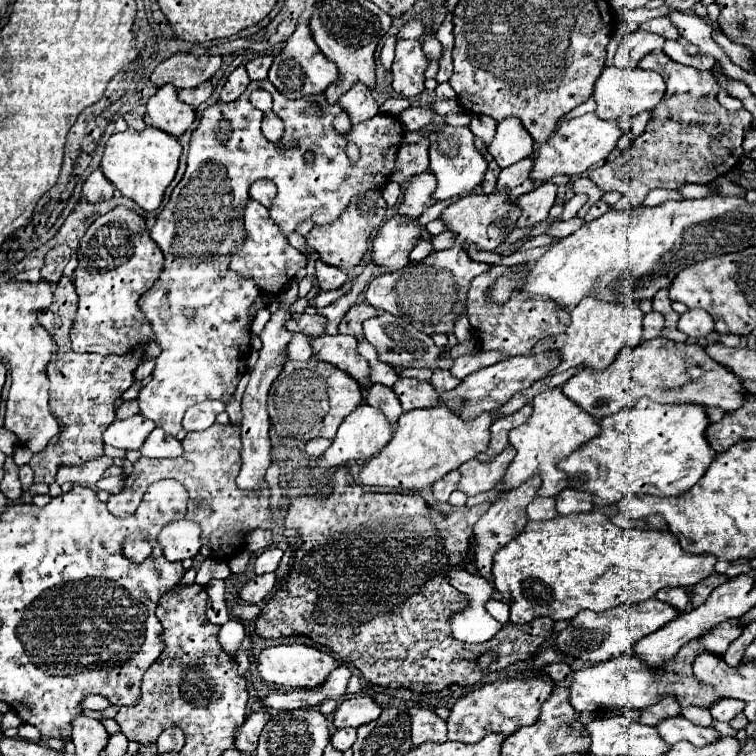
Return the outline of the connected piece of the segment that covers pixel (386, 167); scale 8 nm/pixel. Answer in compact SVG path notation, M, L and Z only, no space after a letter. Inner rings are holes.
M253 81L235 103L225 105L219 101L207 107L199 121L199 127L193 131L187 155L187 171L179 185L173 189L169 203L157 215L157 221L151 229L151 239L161 247L165 255L165 269L159 275L157 283L139 301L141 311L153 325L153 333L161 347L161 355L155 359L155 369L151 373L153 381L141 389L137 401L141 415L151 419L157 427L165 429L167 433L177 435L181 431L181 419L191 405L201 403L205 399L219 399L227 403L233 397L237 383L247 369L247 357L251 353L249 307L261 295L261 291L257 289L257 285L253 285L253 281L237 277L237 273L229 271L229 253L233 253L233 249L245 239L241 213L247 205L247 191L251 183L255 183L257 179L271 179L277 185L277 197L269 207L269 214L281 227L281 231L289 235L305 219L313 219L315 225L335 221L353 195L365 193L369 189L381 189L389 181L397 149L403 141L401 123L395 117L379 115L353 127L351 133L339 135L333 129L333 119L339 113L339 105L327 105L325 95L309 95L301 101L289 101L285 95L277 93L277 89L269 81ZM255 89L265 89L271 93L273 113L277 113L285 123L285 133L279 141L281 147L267 141L261 133L263 111L255 109L249 101ZM347 141L353 141L359 147L357 163L351 163L351 159L345 153ZM307 151L315 155L311 163L305 161ZM185 311L195 311L195 319L187 319Z

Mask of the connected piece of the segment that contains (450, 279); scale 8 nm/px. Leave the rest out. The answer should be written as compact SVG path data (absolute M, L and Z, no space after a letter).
M461 247L437 251L425 257L423 263L411 263L403 271L387 273L369 283L365 299L381 311L393 313L411 321L419 331L433 335L433 333L453 333L455 319L465 311L467 289L473 277L485 273L489 263L471 261Z

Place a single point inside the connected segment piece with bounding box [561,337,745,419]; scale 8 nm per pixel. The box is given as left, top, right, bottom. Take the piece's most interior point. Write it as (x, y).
(651, 369)

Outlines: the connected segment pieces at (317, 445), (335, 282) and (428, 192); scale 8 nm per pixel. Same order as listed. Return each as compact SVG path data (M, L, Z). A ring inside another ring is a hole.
M313 439L313 441L307 443L305 451L307 451L309 457L321 457L327 451L329 445L331 445L331 441L327 441L327 439Z
M315 261L315 271L317 271L317 281L319 281L319 289L321 291L333 291L333 289L341 289L347 281L345 271L341 269L333 269L331 265L325 265L323 261Z
M429 171L409 179L409 183L405 187L405 193L403 193L403 201L397 209L397 215L417 219L429 205L435 203L431 199L435 185L437 185L437 181L433 179L433 175Z

